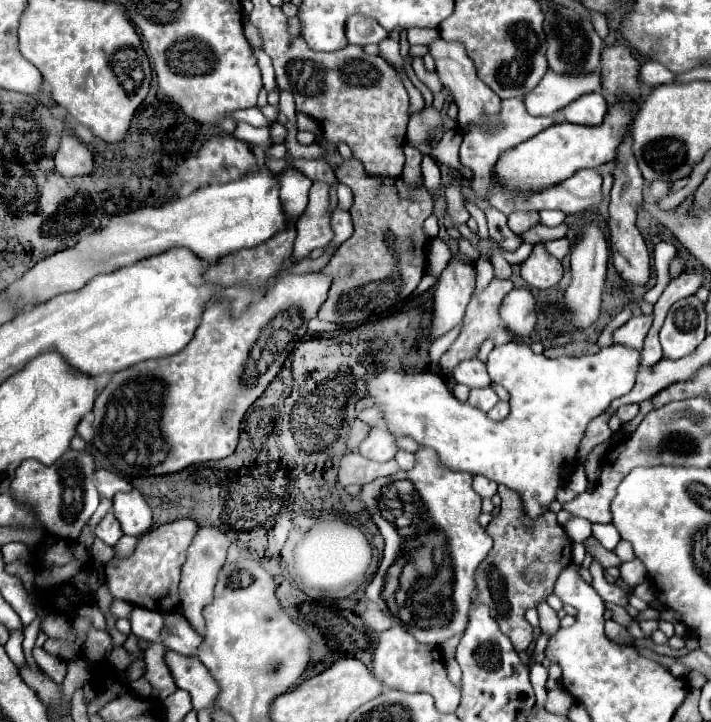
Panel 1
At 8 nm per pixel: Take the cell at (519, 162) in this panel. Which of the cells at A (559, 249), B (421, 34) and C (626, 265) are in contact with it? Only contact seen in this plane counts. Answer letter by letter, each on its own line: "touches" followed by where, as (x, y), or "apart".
A: apart
B: apart
C: touches (618, 145)

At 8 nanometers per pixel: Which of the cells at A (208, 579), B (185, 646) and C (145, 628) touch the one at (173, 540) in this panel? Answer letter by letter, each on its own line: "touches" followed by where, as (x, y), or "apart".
A: touches (180, 569)
B: touches (172, 612)
C: touches (148, 609)

